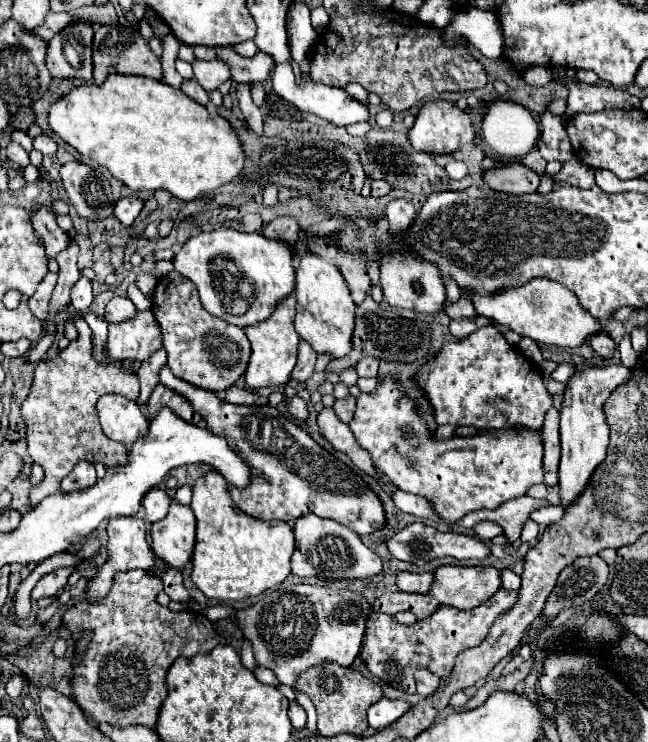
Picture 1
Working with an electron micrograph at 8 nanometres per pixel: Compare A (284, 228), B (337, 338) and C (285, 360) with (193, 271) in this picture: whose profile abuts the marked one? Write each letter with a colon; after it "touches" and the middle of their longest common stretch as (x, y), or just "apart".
A: touches (277, 238)
B: touches (294, 278)
C: touches (271, 314)

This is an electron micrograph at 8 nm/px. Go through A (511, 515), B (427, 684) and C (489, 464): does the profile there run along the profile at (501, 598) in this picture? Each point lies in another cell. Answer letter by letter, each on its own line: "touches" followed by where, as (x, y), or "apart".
A: apart
B: touches (425, 669)
C: apart

